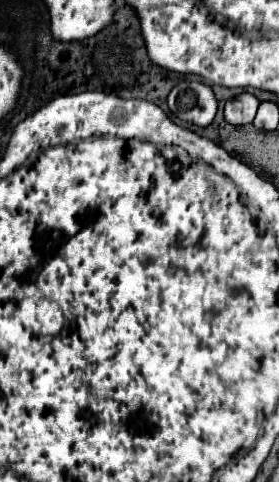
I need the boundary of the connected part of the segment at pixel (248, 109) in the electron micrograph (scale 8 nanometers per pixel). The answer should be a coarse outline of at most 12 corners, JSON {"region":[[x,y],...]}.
{"region":[[241,92],[227,100],[225,120],[233,126],[255,118],[259,100]]}

